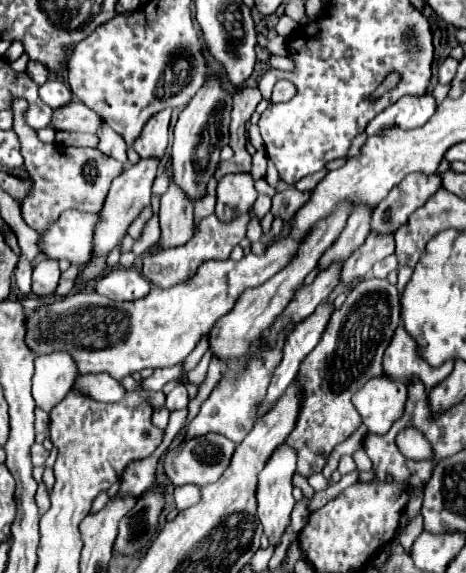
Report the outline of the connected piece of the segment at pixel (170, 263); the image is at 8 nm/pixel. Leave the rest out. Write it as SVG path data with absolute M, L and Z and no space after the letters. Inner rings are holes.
M248 213L246 215L238 215L238 217L234 217L228 223L226 221L218 221L214 215L202 219L200 225L198 225L198 233L194 233L194 237L188 243L184 243L180 247L174 247L174 249L164 249L162 253L144 259L142 275L156 287L172 287L172 285L178 285L180 281L186 281L188 277L192 277L192 273L196 273L196 269L204 261L210 261L210 259L224 261L224 259L228 259L230 251L246 237L248 221L250 221Z

